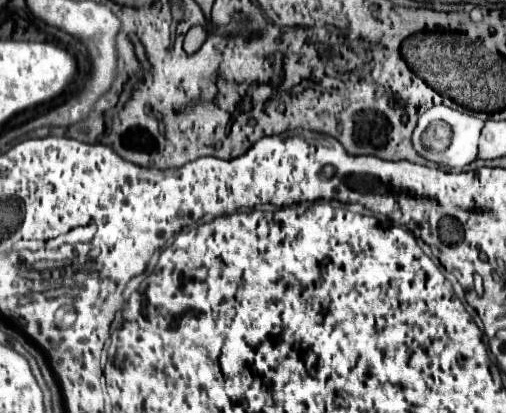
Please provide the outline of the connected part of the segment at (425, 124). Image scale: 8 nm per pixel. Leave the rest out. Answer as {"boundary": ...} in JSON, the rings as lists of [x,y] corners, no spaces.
{"boundary":[[[436,105],[420,117],[412,135],[412,143],[414,143],[414,149],[428,161],[440,163],[444,167],[464,169],[468,163],[472,163],[478,157],[478,137],[482,127],[484,127],[484,121],[474,113],[462,113],[446,105]]]}

